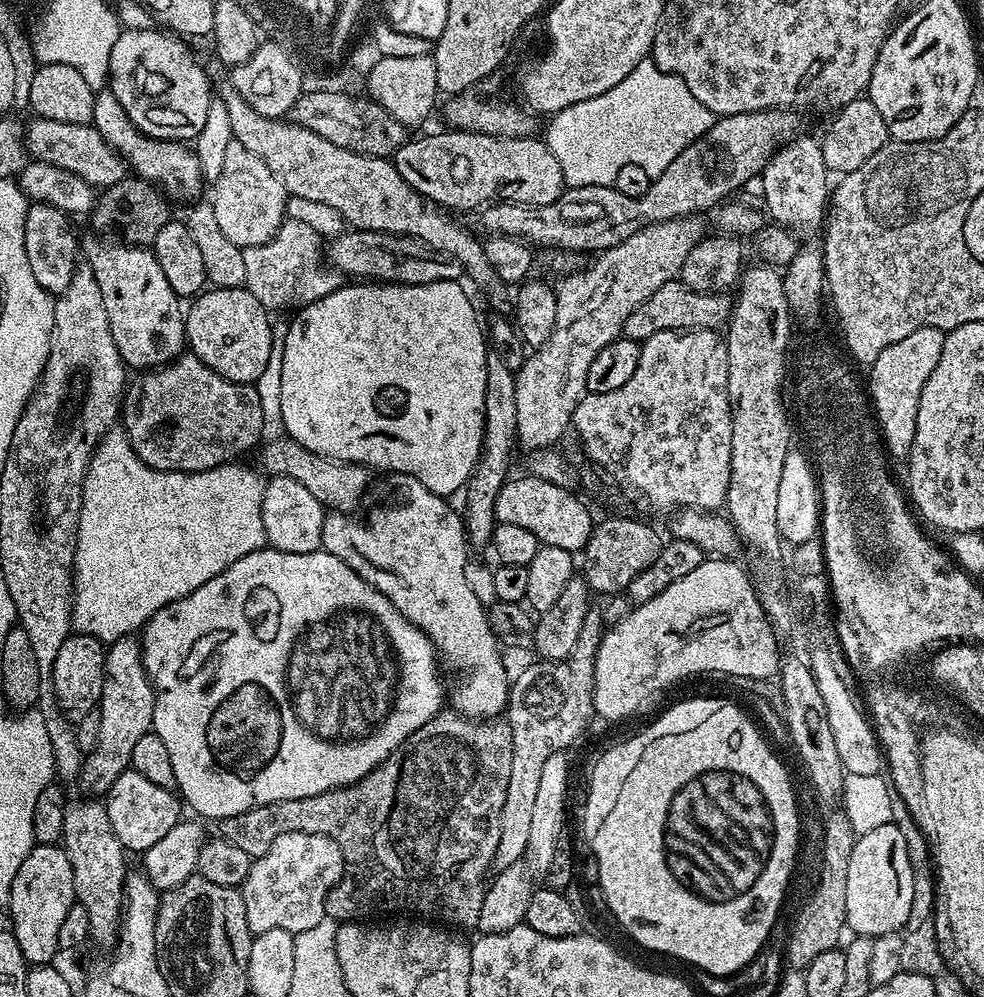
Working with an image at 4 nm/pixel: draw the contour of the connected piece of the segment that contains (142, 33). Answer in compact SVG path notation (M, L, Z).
M155 27L121 31L114 50L110 50L110 90L122 102L136 129L156 140L195 141L214 99L214 88L208 85L203 66L184 44L181 37Z

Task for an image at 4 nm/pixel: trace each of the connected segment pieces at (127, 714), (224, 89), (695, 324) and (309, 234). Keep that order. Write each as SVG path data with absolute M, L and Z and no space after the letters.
M135 635L123 636L117 641L107 645L104 654L104 681L102 682L102 695L100 695L99 709L102 718L102 730L98 746L93 752L87 753L84 765L80 768L79 783L84 783L92 794L107 794L110 786L122 775L129 771L132 763L132 751L142 734L152 731L152 719L154 718L154 702L156 692L152 689L152 681L148 679L144 669L144 659L140 653L140 641Z
M224 82L218 88L218 98L226 102L232 138L242 142L250 154L258 154L258 158L270 166L289 196L310 198L310 202L326 202L326 206L334 206L334 210L342 214L349 229L389 232L395 236L419 240L425 249L431 250L435 255L457 260L466 276L480 287L485 302L494 311L513 311L514 296L510 286L498 278L494 266L490 266L483 243L479 239L476 241L466 229L451 220L448 217L451 215L417 194L404 181L402 174L398 174L391 159L342 150L342 146L326 142L326 138L314 134L314 130L306 130L288 118L266 118L258 114L258 110L254 110L254 106L250 106L250 102L246 102L246 98L242 98L242 94L238 94L230 82Z
M675 280L664 283L637 306L624 323L623 337L643 342L660 332L692 331L694 329L717 329L725 325L731 316L731 299L725 293L692 292Z
M285 219L270 242L244 249L242 262L246 265L244 287L269 310L305 308L308 304L326 298L326 294L342 284L339 271L328 266L323 268L323 264L326 264L326 244L322 237L311 226L290 219Z

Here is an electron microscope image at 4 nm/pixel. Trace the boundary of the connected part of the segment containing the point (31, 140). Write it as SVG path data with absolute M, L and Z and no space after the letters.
M32 118L32 121L30 119L27 121L24 130L24 144L28 147L28 155L32 160L62 166L62 170L70 170L70 174L78 174L78 178L82 178L97 190L109 188L114 186L114 182L122 182L126 179L124 159L91 124Z

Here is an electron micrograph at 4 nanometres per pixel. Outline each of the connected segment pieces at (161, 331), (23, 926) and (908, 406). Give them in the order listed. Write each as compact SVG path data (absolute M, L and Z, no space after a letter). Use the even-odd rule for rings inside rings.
M92 234L96 236L83 237L82 240L82 256L83 259L94 270L94 278L98 278L98 286L102 286L102 302L106 306L106 318L110 322L110 334L114 338L114 346L118 346L118 354L124 359L125 365L129 369L140 368L139 370L151 370L153 368L161 368L164 364L176 359L185 351L186 341L184 339L184 317L185 309L182 307L181 297L174 294L174 290L170 290L170 282L166 282L166 274L162 274L162 266L158 266L158 258L147 247L137 246L134 244L126 244L119 239L103 240L103 235Z
M36 844L26 854L26 862L18 869L14 878L14 886L10 890L10 902L8 903L7 915L12 915L10 931L16 935L18 946L22 946L22 954L29 965L52 964L55 956L58 956L58 930L62 927L62 921L66 919L66 910L77 903L76 891L74 890L74 870L70 866L70 858L66 855L63 847L55 844Z
M919 328L907 338L886 346L867 369L866 385L871 396L872 411L883 439L887 455L894 461L903 461L914 446L914 426L918 426L918 398L922 398L922 386L930 378L938 358L942 354L946 333L940 328Z

